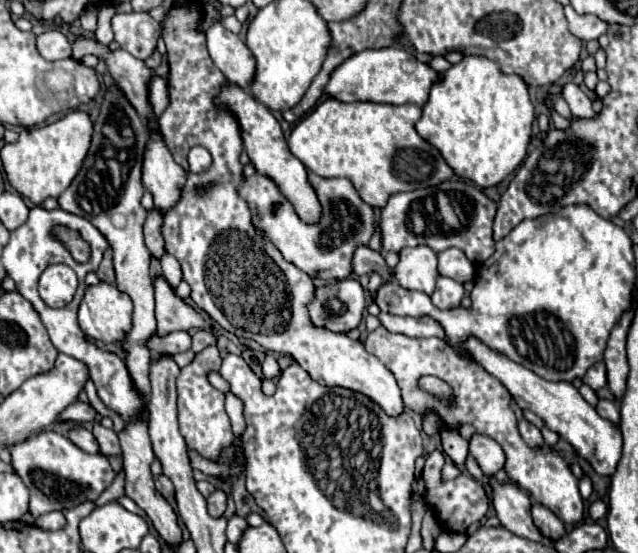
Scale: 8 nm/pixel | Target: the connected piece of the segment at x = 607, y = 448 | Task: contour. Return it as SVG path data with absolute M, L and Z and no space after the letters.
M474 336L468 338L462 346L472 354L474 362L478 362L488 374L498 378L508 388L508 392L512 394L512 398L516 400L516 404L520 408L528 408L534 414L538 414L542 418L542 422L546 424L546 428L556 432L586 462L590 462L590 466L596 470L596 474L612 476L616 472L616 466L618 466L620 456L622 456L620 428L614 426L610 420L600 418L598 412L580 396L580 392L570 382L544 380L542 376L534 374L532 370L526 370L524 366L518 366L516 362L508 360L506 356L490 350L486 344L482 344Z

